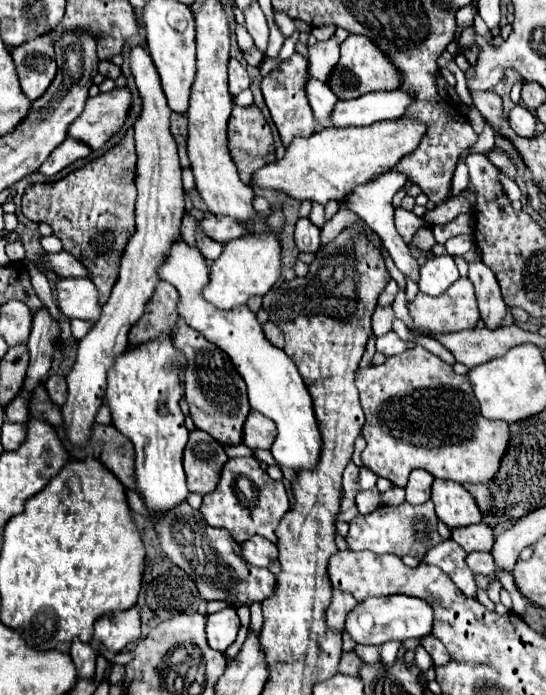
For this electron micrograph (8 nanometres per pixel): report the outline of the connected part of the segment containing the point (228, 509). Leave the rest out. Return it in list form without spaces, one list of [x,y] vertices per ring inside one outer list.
[[[254,456],[230,458],[222,468],[222,476],[216,490],[206,494],[200,506],[204,520],[214,528],[226,528],[238,544],[242,544],[254,534],[260,534],[266,540],[276,542],[276,526],[288,510],[290,506],[284,484],[272,480],[266,474],[266,470],[260,468],[260,462]]]

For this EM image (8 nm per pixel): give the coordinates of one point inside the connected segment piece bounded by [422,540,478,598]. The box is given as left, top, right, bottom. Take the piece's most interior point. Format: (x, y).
(449, 557)

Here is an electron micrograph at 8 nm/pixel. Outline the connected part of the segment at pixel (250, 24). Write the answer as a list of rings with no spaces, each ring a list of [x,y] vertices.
[[[258,2],[252,4],[252,8],[246,12],[246,28],[248,28],[250,36],[254,38],[256,48],[266,52],[266,48],[268,48],[268,24],[266,24],[266,16],[262,14]]]

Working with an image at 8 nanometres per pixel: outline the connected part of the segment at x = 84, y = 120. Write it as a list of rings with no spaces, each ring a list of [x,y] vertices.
[[[114,88],[112,92],[88,98],[82,114],[70,124],[68,136],[88,144],[92,150],[100,148],[124,124],[130,102],[132,96],[126,88]]]

